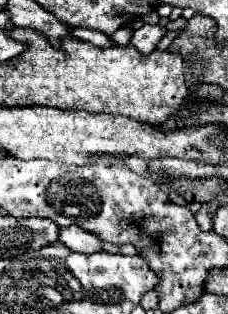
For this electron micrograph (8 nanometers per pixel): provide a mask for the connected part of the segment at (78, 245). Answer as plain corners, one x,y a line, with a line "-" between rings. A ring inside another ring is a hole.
75,225
61,227
59,239
71,251
79,251
79,253
95,253
95,251
101,251
103,249
103,243
105,243
101,237
95,237
95,233
87,233
85,229
75,227

